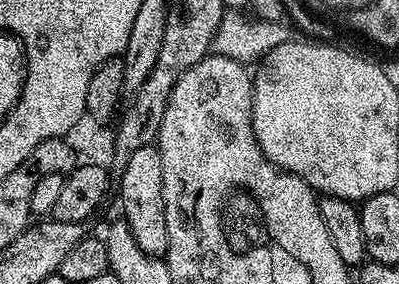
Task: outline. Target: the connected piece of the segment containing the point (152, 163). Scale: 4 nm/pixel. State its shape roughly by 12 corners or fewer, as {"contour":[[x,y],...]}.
{"contour":[[158,146],[122,164],[119,199],[137,246],[169,245]]}

